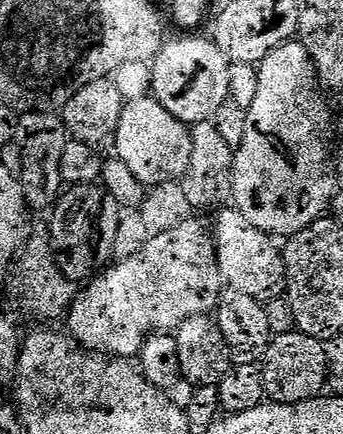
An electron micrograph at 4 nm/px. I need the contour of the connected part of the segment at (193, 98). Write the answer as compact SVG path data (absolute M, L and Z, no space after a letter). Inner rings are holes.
M179 37L183 38L176 42L168 41L151 62L151 94L167 111L177 116L177 120L188 124L212 121L216 117L214 114L223 105L228 105L231 97L229 72L233 63L210 37Z

